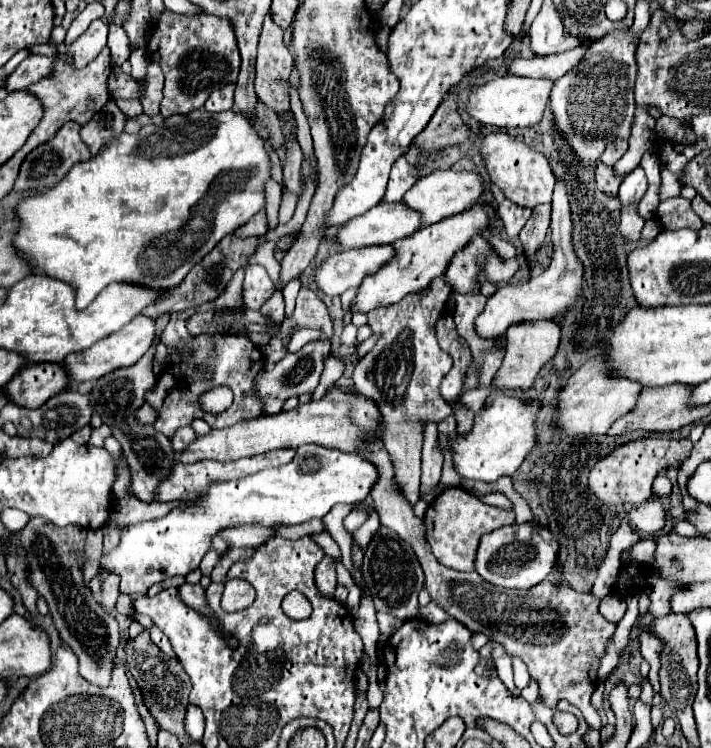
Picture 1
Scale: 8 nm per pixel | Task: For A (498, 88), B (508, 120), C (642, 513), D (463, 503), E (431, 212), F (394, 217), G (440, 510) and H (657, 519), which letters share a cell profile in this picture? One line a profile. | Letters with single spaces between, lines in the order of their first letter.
A B
C H
D G
E
F

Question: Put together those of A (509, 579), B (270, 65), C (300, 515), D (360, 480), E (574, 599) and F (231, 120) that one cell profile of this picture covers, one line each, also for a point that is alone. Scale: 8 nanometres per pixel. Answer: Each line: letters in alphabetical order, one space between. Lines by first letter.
A
B
C D
E
F

